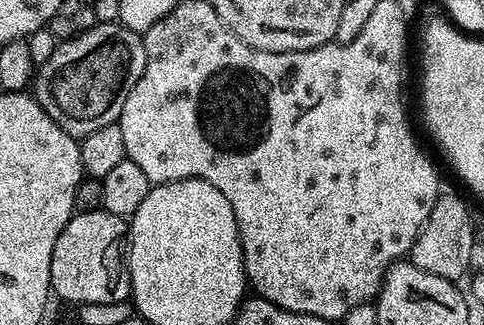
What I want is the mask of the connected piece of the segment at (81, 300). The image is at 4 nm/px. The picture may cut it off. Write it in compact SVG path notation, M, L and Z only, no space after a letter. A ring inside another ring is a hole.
M105 211L80 212L72 215L71 221L61 230L57 246L53 246L51 263L51 291L56 297L71 304L119 304L131 294L131 279L125 259L125 220Z

